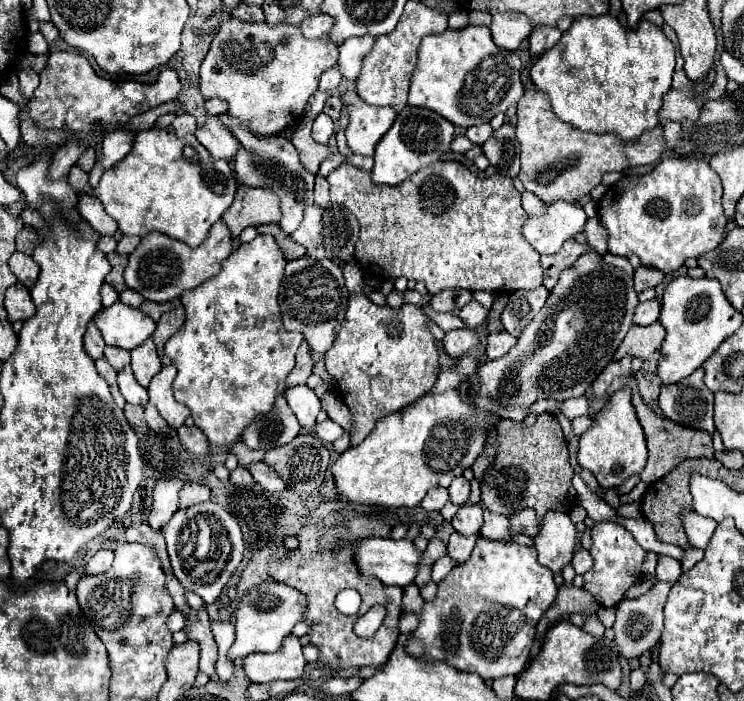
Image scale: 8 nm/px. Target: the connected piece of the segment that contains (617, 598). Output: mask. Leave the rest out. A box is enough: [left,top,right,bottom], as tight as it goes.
[585,522,647,606]

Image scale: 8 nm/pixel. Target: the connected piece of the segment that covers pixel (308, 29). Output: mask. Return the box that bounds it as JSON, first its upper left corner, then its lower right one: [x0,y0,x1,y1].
[299,14,333,38]

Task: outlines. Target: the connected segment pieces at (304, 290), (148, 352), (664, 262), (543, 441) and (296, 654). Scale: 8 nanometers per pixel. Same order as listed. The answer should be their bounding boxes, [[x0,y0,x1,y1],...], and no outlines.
[[279,256,349,354],[131,338,161,388],[597,158,727,274],[481,414,575,524],[243,636,305,684]]

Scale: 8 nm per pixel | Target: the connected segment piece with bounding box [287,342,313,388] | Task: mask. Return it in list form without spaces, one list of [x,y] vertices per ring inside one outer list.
[[[303,342],[303,344],[299,346],[299,350],[297,350],[297,364],[295,364],[293,372],[287,376],[287,388],[305,384],[307,378],[311,376],[311,370],[313,370],[311,350],[309,350],[309,346]]]

